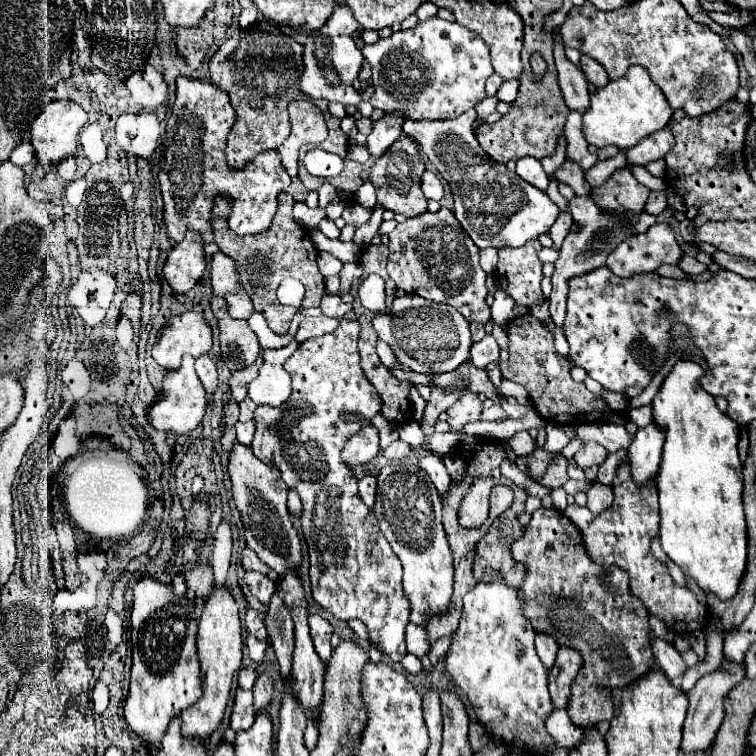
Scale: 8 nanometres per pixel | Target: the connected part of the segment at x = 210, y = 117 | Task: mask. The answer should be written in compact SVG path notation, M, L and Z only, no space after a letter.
M180 76L176 80L176 100L172 116L166 124L164 156L160 168L160 190L164 198L164 224L168 238L178 244L186 230L194 230L208 244L212 242L210 228L210 200L224 192L234 200L228 228L240 236L258 234L270 228L276 212L276 196L286 192L290 176L282 168L276 150L258 154L246 168L230 168L226 164L226 140L236 122L236 113L230 106L230 98L214 84Z

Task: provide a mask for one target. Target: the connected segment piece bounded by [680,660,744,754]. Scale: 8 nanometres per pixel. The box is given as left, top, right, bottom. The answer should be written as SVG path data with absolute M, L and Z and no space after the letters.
M728 660L722 662L722 668L704 676L702 680L698 680L698 684L688 692L688 700L690 700L690 708L686 714L686 722L684 722L684 738L682 738L682 752L690 754L690 752L704 752L710 748L710 742L714 740L720 724L722 724L722 716L724 716L724 708L722 708L722 700L724 696L738 684L744 680L744 666L736 666L730 664Z

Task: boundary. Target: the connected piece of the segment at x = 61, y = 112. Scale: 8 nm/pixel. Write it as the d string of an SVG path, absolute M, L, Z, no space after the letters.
M54 100L50 102L34 120L34 124L30 126L30 142L36 148L38 160L44 168L50 168L52 164L60 162L62 158L76 154L76 146L78 146L78 132L80 128L88 122L88 114L86 110L72 102L72 100Z

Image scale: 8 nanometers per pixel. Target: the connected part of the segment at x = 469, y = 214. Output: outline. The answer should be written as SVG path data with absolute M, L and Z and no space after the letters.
M470 108L470 112L464 112L454 120L416 122L406 118L402 130L418 140L422 154L436 166L440 176L450 182L450 190L454 194L454 214L478 248L522 246L548 232L560 210L546 192L524 182L516 172L510 172L506 164L498 164L482 152L470 130L474 120L476 110Z

